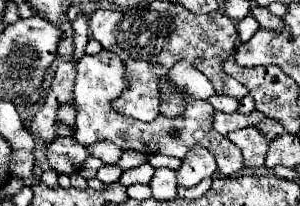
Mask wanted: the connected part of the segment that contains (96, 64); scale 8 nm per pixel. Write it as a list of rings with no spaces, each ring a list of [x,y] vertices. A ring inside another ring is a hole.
[[[100,51],[98,55],[86,55],[76,65],[74,99],[76,99],[76,107],[78,107],[78,117],[76,117],[76,133],[74,135],[82,145],[90,145],[90,143],[108,139],[108,141],[116,143],[122,151],[132,149],[132,151],[140,151],[146,155],[162,153],[162,155],[174,155],[180,159],[194,145],[204,145],[216,157],[220,175],[232,177],[242,169],[240,149],[212,127],[212,117],[216,111],[212,109],[212,105],[208,105],[208,101],[188,101],[182,117],[166,119],[166,117],[158,115],[156,121],[150,121],[150,123],[136,121],[132,117],[124,117],[124,115],[116,113],[110,107],[110,101],[122,93],[124,75],[126,75],[124,63],[120,61],[120,57],[116,57],[114,53],[108,53],[108,51]]]

